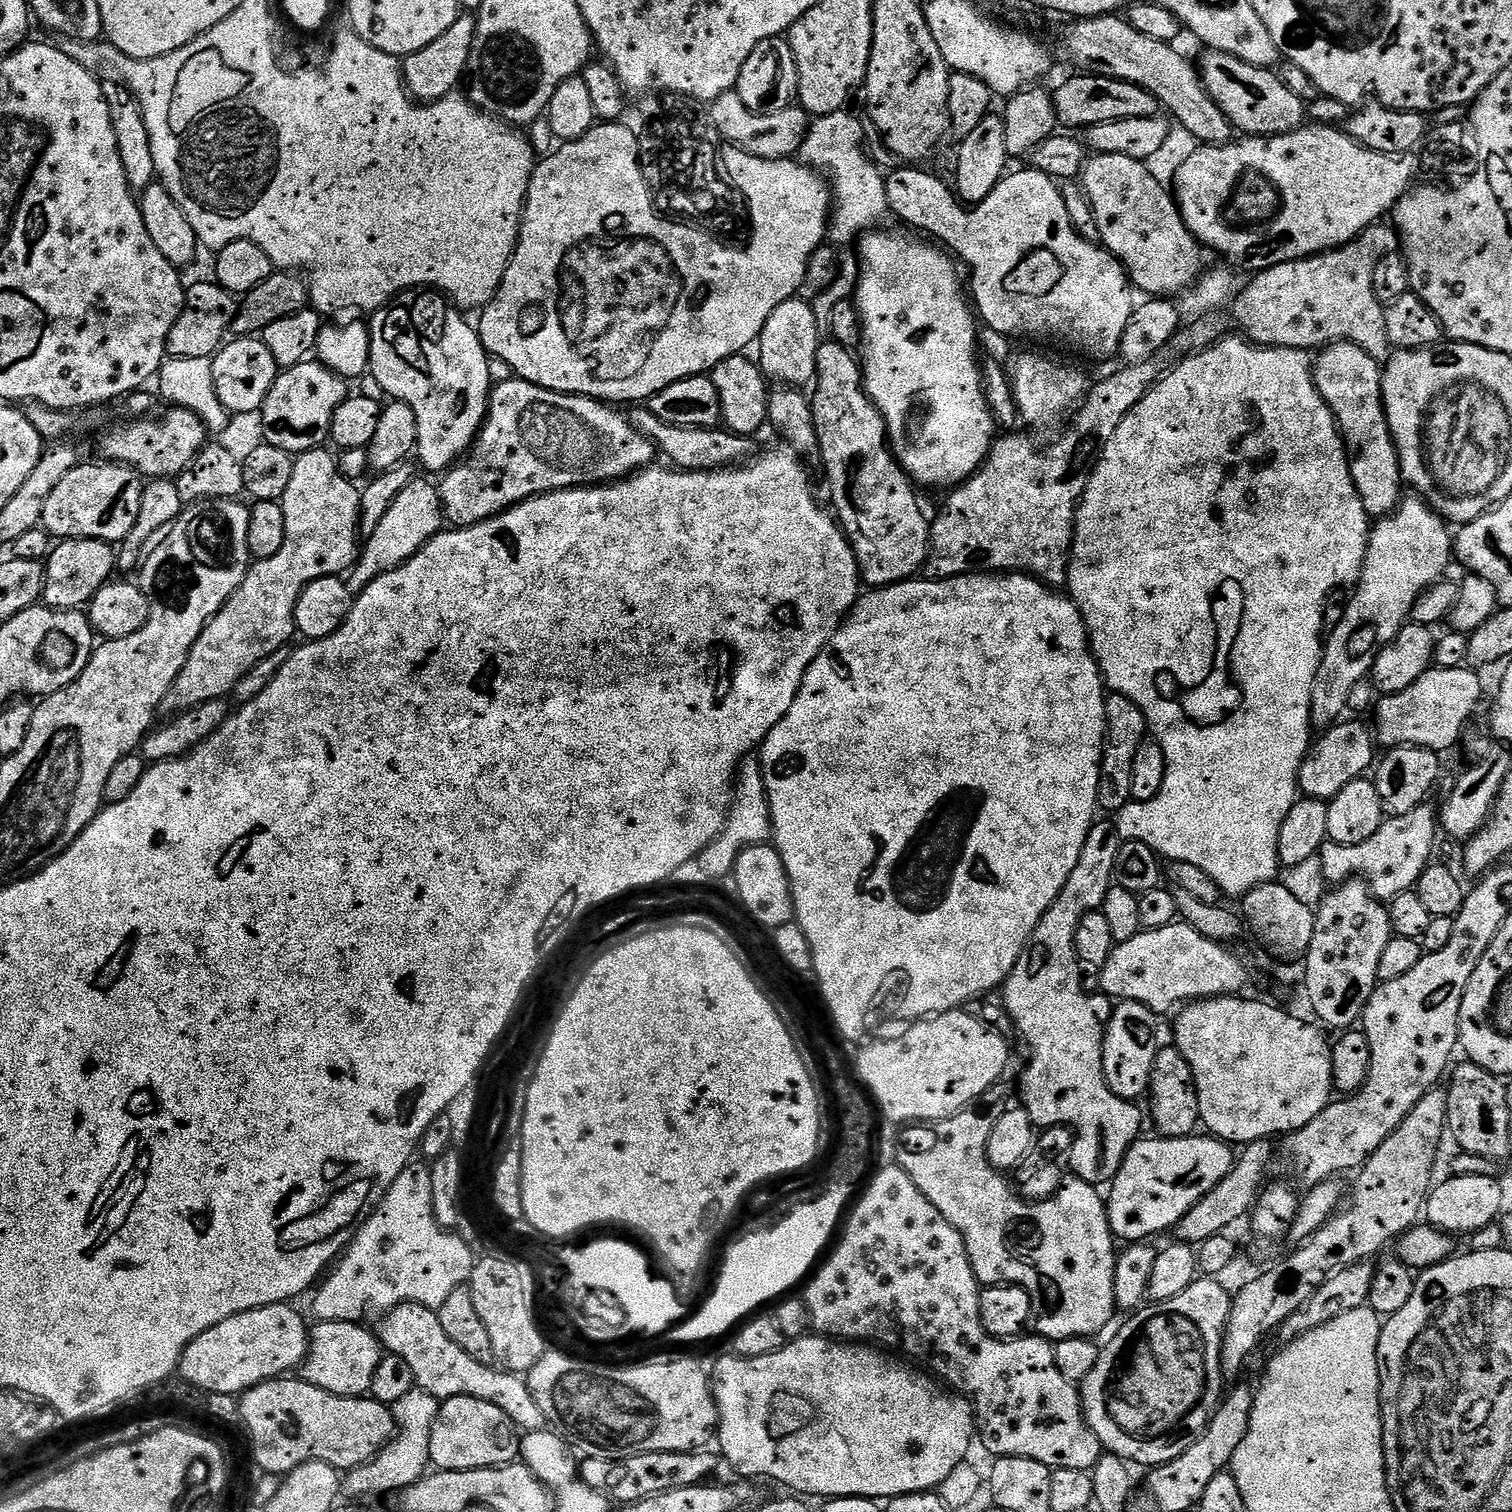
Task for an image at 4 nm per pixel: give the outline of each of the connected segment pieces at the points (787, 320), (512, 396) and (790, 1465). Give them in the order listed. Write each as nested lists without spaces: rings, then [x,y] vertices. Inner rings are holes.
[[[800,299],[782,302],[782,306],[778,306],[770,318],[766,318],[766,326],[758,341],[758,363],[769,381],[780,386],[803,389],[804,384],[811,385],[816,379],[816,359],[822,343],[822,333],[816,321],[815,307],[809,301],[807,304]]]
[[[519,378],[497,383],[488,402],[488,417],[476,440],[463,459],[443,473],[444,481],[439,481],[445,521],[454,528],[469,528],[544,492],[615,482],[649,467],[658,456],[656,445],[632,428],[631,419],[625,413],[623,416],[615,410],[620,411],[590,396],[551,392]]]
[[[805,1334],[800,1340],[785,1343],[784,1347],[776,1352],[758,1358],[735,1354],[722,1357],[717,1362],[716,1369],[711,1369],[710,1372],[712,1396],[716,1400],[718,1413],[718,1440],[720,1436],[721,1452],[719,1455],[722,1460],[724,1455],[725,1462],[740,1475],[737,1477],[765,1476],[768,1480],[777,1480],[778,1483],[793,1488],[796,1491],[793,1493],[804,1498],[809,1498],[808,1496],[891,1498],[939,1489],[940,1484],[946,1482],[946,1477],[953,1472],[954,1466],[963,1464],[969,1459],[968,1451],[971,1450],[972,1440],[974,1444],[974,1437],[977,1435],[976,1417],[972,1405],[963,1395],[949,1394],[931,1375],[928,1377],[920,1372],[912,1373],[906,1365],[899,1364],[888,1356],[880,1357],[875,1351],[879,1352],[875,1347],[865,1346],[860,1342],[841,1342],[819,1334]]]

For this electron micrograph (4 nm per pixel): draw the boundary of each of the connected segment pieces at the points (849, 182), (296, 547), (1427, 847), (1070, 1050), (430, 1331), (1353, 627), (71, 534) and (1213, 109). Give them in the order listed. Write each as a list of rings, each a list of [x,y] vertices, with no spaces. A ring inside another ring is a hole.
[[[840,109],[834,114],[815,117],[809,123],[807,136],[798,153],[799,159],[809,167],[824,170],[827,166],[831,174],[833,209],[829,237],[838,244],[846,244],[852,239],[855,241],[860,235],[875,229],[879,225],[877,223],[889,213],[885,175],[868,158],[864,150],[864,126],[858,117],[850,113]]]
[[[323,447],[312,448],[295,457],[294,475],[290,477],[290,486],[286,486],[284,499],[279,501],[288,527],[288,536],[282,542],[282,550],[278,550],[274,558],[255,561],[249,567],[246,578],[242,578],[242,586],[238,586],[238,590],[230,594],[222,610],[218,610],[218,614],[214,614],[212,621],[204,627],[186,658],[186,666],[182,666],[174,686],[170,686],[166,698],[161,702],[161,713],[185,712],[202,702],[225,699],[231,693],[233,684],[247,672],[254,670],[258,662],[270,658],[278,649],[291,645],[292,636],[297,635],[296,607],[302,590],[306,590],[306,586],[310,586],[310,582],[318,578],[340,576],[355,565],[362,551],[358,543],[361,489],[340,473],[337,457],[324,451],[328,450]]]
[[[1431,803],[1419,804],[1410,814],[1385,819],[1382,826],[1361,844],[1333,844],[1326,842],[1318,853],[1327,883],[1335,886],[1359,878],[1367,884],[1373,896],[1381,902],[1390,902],[1398,894],[1413,891],[1418,878],[1433,863],[1436,835],[1441,835],[1440,818]]]
[[[1101,822],[1093,823],[1090,834],[1086,838],[1086,846],[1082,846],[1082,858],[1078,858],[1078,866],[1074,866],[1074,874],[1070,874],[1070,878],[1066,882],[1066,886],[1062,890],[1062,894],[1058,894],[1058,898],[1050,906],[1050,910],[1046,910],[1046,914],[1042,914],[1042,918],[1038,922],[1038,926],[1034,930],[1034,934],[1028,939],[1028,945],[1022,950],[1022,954],[1018,958],[1018,962],[1014,966],[1014,970],[1009,974],[1007,980],[1002,985],[1002,995],[1004,997],[1004,1005],[1010,1014],[1015,1031],[1020,1031],[1022,1039],[1028,1043],[1028,1052],[1032,1055],[1032,1061],[1024,1068],[1024,1073],[1020,1076],[1020,1096],[1022,1099],[1022,1107],[1028,1111],[1032,1123],[1037,1129],[1056,1128],[1059,1124],[1065,1124],[1068,1128],[1073,1128],[1076,1131],[1076,1137],[1072,1140],[1072,1152],[1070,1151],[1070,1168],[1075,1179],[1085,1180],[1090,1185],[1101,1186],[1107,1185],[1118,1174],[1118,1170],[1122,1166],[1122,1162],[1126,1158],[1126,1154],[1130,1150],[1130,1146],[1136,1143],[1140,1132],[1140,1112],[1136,1109],[1137,1105],[1132,1102],[1125,1102],[1122,1098],[1118,1098],[1110,1090],[1110,1086],[1104,1077],[1102,1070],[1102,1050],[1104,1049],[1104,1029],[1108,1027],[1108,1020],[1112,1017],[1113,1001],[1103,994],[1095,994],[1096,996],[1087,996],[1084,993],[1084,984],[1080,981],[1080,972],[1082,973],[1082,965],[1080,959],[1076,956],[1076,934],[1078,932],[1078,922],[1088,912],[1098,912],[1104,907],[1104,899],[1109,890],[1114,886],[1112,875],[1114,874],[1114,858],[1118,858],[1118,850],[1120,849],[1122,840],[1116,835],[1115,823],[1100,824]]]
[[[403,1304],[388,1309],[379,1320],[380,1325],[375,1325],[374,1331],[380,1339],[381,1349],[410,1362],[410,1370],[414,1370],[416,1375],[416,1387],[426,1394],[432,1395],[439,1402],[460,1395],[482,1398],[482,1402],[498,1406],[498,1410],[508,1415],[513,1425],[525,1433],[539,1432],[545,1427],[544,1415],[542,1410],[538,1410],[538,1402],[534,1402],[530,1394],[527,1379],[515,1372],[497,1370],[492,1364],[474,1362],[474,1358],[470,1358],[466,1350],[460,1349],[455,1342],[450,1342],[450,1338],[442,1330],[442,1322],[438,1322],[435,1308],[427,1308],[421,1304]]]
[[[1401,499],[1396,511],[1375,521],[1368,538],[1364,569],[1354,585],[1356,593],[1349,598],[1348,604],[1346,600],[1338,626],[1327,633],[1323,641],[1318,674],[1314,678],[1314,690],[1310,690],[1313,729],[1327,730],[1343,717],[1340,715],[1348,712],[1350,690],[1354,690],[1354,686],[1358,686],[1358,682],[1362,682],[1371,673],[1381,650],[1409,623],[1417,598],[1443,577],[1448,562],[1453,559],[1454,536],[1451,531],[1448,533],[1449,525],[1444,517],[1439,516],[1423,499],[1411,499]]]
[[[99,462],[76,465],[46,498],[42,527],[53,538],[65,540],[107,540],[123,542],[128,539],[134,522],[138,522],[138,510],[142,510],[142,494],[145,481],[139,472],[126,464]]]
[[[1116,14],[1077,20],[1069,25],[1062,48],[1065,58],[1076,67],[1073,69],[1137,84],[1160,101],[1163,111],[1177,125],[1180,123],[1194,139],[1200,140],[1196,142],[1201,145],[1219,146],[1233,139],[1232,123],[1226,114],[1222,114],[1214,98],[1210,98],[1197,65],[1195,68],[1178,49],[1172,48],[1176,46],[1169,42],[1158,42],[1158,38],[1146,38],[1146,34],[1138,34],[1127,19]]]

